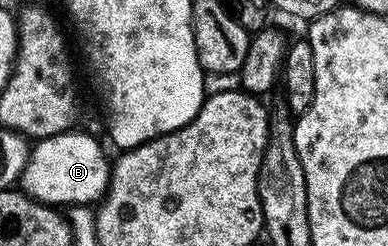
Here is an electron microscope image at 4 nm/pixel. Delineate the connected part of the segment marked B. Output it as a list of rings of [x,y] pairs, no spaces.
[[[71,129],[37,140],[22,164],[20,189],[25,195],[51,205],[94,205],[110,186],[111,160],[90,135]]]

